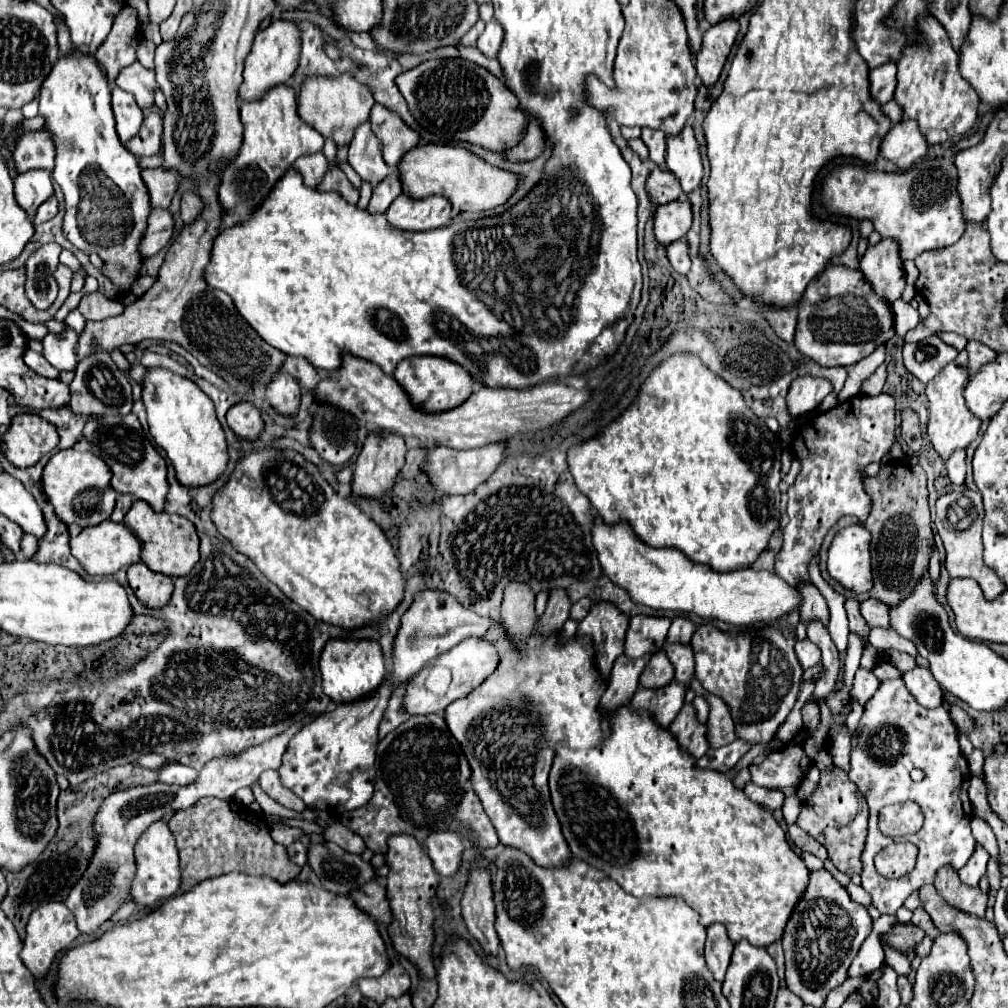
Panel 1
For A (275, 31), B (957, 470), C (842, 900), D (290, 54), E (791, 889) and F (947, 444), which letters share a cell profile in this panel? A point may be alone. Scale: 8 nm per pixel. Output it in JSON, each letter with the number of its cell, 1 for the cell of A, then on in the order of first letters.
{"A":1,"B":2,"C":3,"D":1,"E":4,"F":5}

